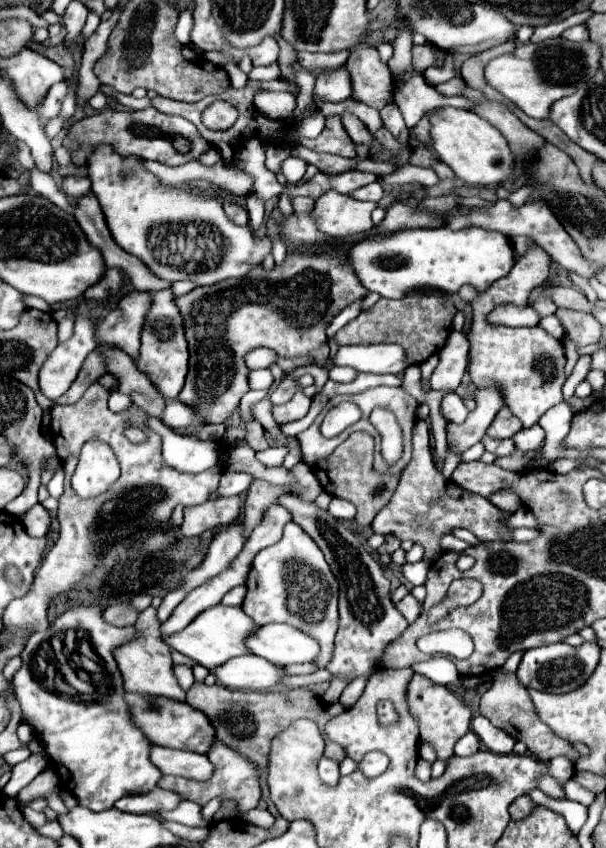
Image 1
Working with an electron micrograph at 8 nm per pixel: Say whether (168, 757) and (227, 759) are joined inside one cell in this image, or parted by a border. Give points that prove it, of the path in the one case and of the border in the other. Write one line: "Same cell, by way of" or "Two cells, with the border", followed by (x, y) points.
Two cells, with the border (163, 775), (183, 776), (199, 781), (209, 780), (214, 773), (214, 765), (208, 760), (206, 754)

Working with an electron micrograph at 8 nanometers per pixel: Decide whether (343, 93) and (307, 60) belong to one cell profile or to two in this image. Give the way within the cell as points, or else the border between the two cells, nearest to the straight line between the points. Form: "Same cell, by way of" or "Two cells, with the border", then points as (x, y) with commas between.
Two cells, with the border (316, 73), (319, 71), (334, 71), (342, 68), (342, 66), (345, 65)

